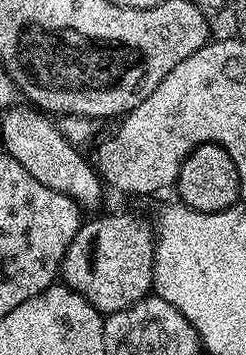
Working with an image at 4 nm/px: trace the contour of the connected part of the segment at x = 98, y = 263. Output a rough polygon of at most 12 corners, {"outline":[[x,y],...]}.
{"outline":[[87,219],[59,277],[101,315],[149,297],[154,234]]}

